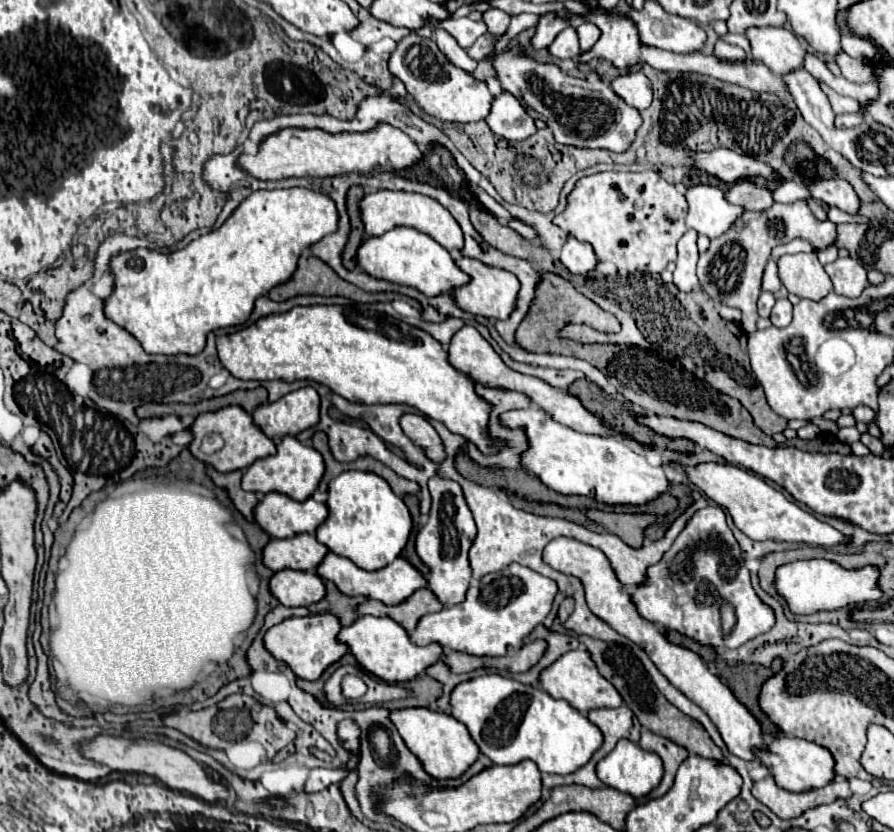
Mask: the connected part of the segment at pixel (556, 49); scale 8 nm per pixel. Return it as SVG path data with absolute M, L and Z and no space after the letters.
M566 27L566 31L562 31L554 43L548 47L550 55L556 59L576 59L580 55L580 45L578 45L578 37L576 37L576 29L574 27Z

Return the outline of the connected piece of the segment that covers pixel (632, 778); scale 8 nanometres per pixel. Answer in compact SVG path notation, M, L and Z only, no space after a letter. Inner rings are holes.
M620 739L614 751L596 765L596 775L612 789L632 797L644 797L660 783L662 761L636 743Z

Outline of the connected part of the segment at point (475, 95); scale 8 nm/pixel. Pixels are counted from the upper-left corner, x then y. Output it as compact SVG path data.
M416 33L406 35L404 39L398 41L398 47L390 55L388 69L394 77L398 77L410 97L428 113L434 115L442 121L452 121L452 123L468 123L468 121L480 121L488 115L490 111L490 101L492 95L486 87L486 83L476 81L470 73L458 71L436 47L432 39L420 37Z

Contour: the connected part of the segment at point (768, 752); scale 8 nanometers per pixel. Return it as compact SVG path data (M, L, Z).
M780 735L766 745L766 749L754 749L754 755L766 765L778 787L786 791L808 791L812 787L824 787L830 779L834 779L834 759L830 751L824 747L810 743L806 739L796 739L790 735Z

